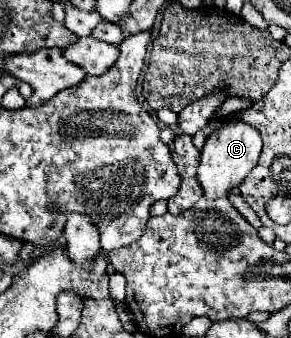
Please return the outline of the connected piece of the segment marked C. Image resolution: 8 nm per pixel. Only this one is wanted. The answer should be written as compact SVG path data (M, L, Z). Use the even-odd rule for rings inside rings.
M233 114L215 116L215 118L221 120L221 128L217 128L213 134L207 136L201 150L201 162L197 168L197 176L203 186L203 192L205 196L211 198L227 196L229 188L239 186L245 180L245 176L251 172L251 168L255 168L255 162L259 160L259 152L261 152L261 134L257 128L253 128L251 124L243 122L239 116Z

